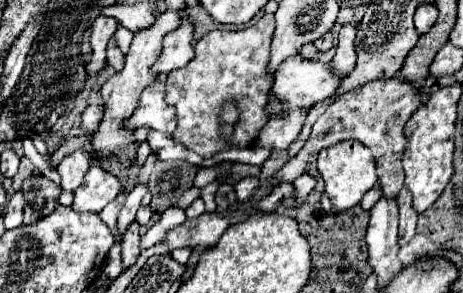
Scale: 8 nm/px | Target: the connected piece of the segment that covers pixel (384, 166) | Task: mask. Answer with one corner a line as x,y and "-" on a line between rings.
400,77
390,79
378,79
370,81
362,87
356,87
352,91
342,93
314,123
310,139
304,143
300,153
292,157
278,173
274,183
278,181
294,181
304,173
304,167
324,149
338,141
356,139
372,149
376,157
376,169
378,169
378,183
382,187
382,193
386,197
396,197
404,185
404,169
402,169
402,155
406,147
404,137
404,125
412,117
412,113
424,103
422,89
416,89
410,81
404,81

